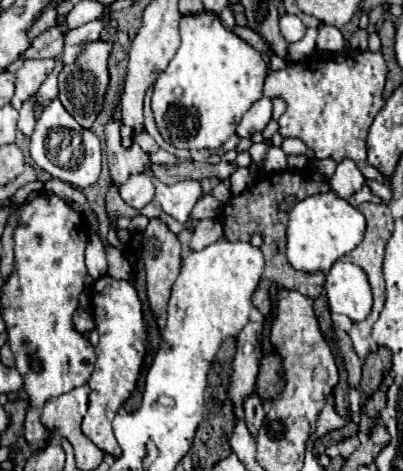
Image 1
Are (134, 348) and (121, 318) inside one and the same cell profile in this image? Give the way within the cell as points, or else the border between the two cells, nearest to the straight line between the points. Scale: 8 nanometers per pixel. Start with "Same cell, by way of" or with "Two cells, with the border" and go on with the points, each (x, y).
Same cell, by way of (124, 339)

